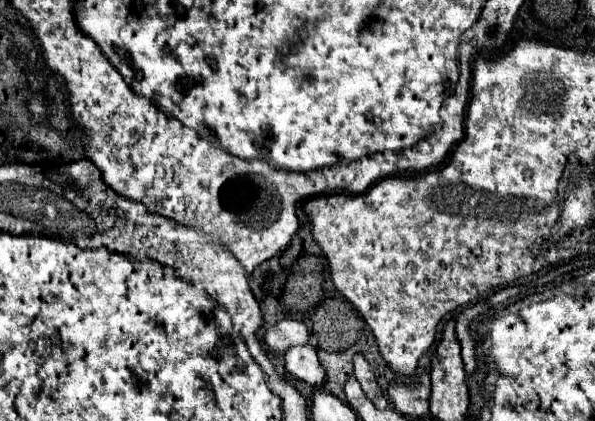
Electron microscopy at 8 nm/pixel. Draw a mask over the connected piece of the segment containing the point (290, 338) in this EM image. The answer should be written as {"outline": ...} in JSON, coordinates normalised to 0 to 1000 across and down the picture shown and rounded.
{"outline":[[[477,755],[464,774],[450,779],[444,793],[444,812],[450,822],[454,841],[477,846],[487,822],[511,822],[521,812],[521,789],[511,765]]]}

